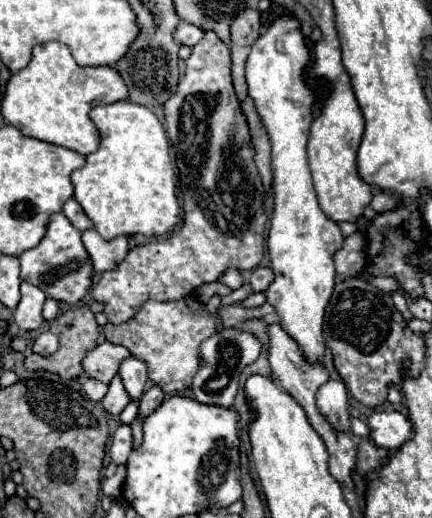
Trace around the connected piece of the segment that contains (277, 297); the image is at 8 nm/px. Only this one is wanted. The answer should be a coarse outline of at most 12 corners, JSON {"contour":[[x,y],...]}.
{"contour":[[298,19],[252,45],[272,145],[266,301],[304,359],[326,353],[338,223],[306,143],[316,99]]}

